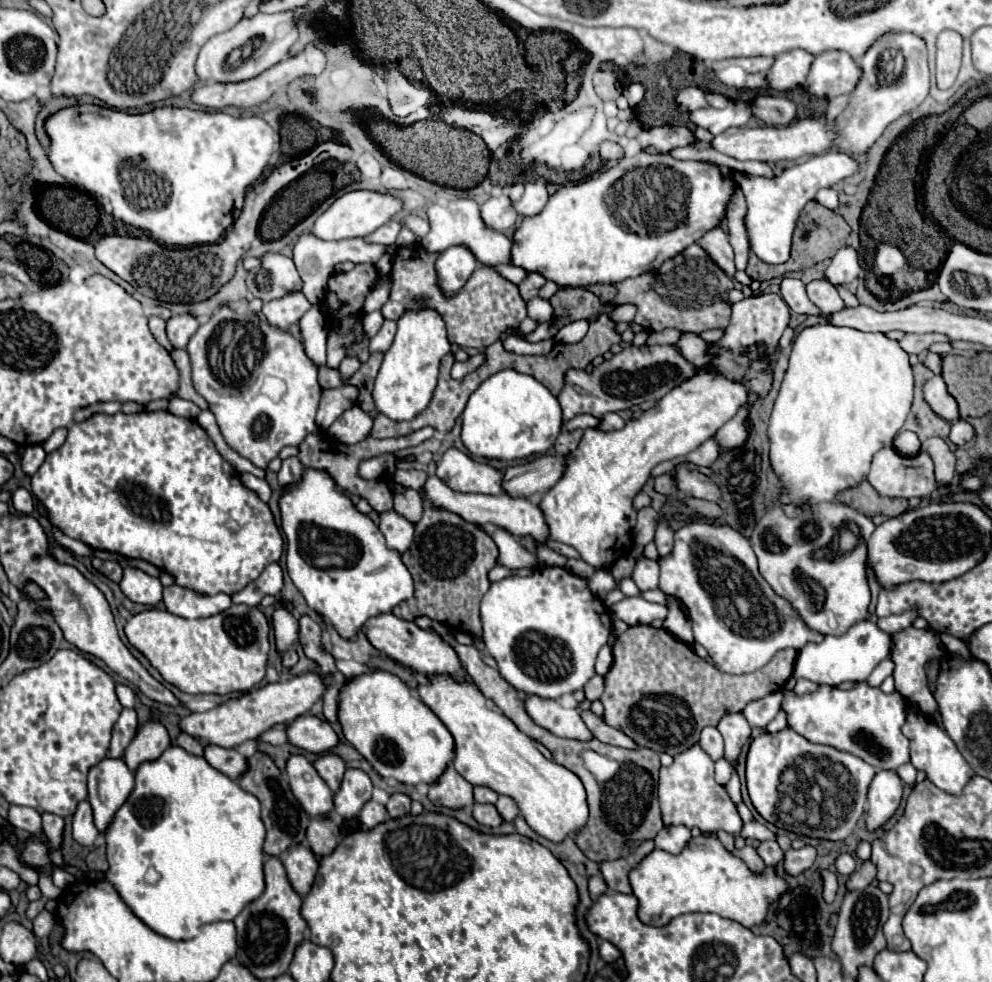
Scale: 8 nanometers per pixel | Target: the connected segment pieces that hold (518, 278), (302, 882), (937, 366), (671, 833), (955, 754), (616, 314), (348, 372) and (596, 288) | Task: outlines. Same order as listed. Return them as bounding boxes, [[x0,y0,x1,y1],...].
[[494,266,526,284],[282,844,318,898],[922,352,942,375],[654,826,692,854],[902,708,974,794],[610,304,636,326],[338,358,360,382],[586,284,616,304]]

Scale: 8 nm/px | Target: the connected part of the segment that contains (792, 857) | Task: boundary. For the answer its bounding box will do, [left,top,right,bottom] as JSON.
[784,846,816,876]

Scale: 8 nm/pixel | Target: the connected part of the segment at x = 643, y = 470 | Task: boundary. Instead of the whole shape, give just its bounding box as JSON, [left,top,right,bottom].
[538,332,748,570]

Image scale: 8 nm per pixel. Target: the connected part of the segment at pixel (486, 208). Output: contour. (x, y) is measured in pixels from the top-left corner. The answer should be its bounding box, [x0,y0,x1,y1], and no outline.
[480,196,518,232]

